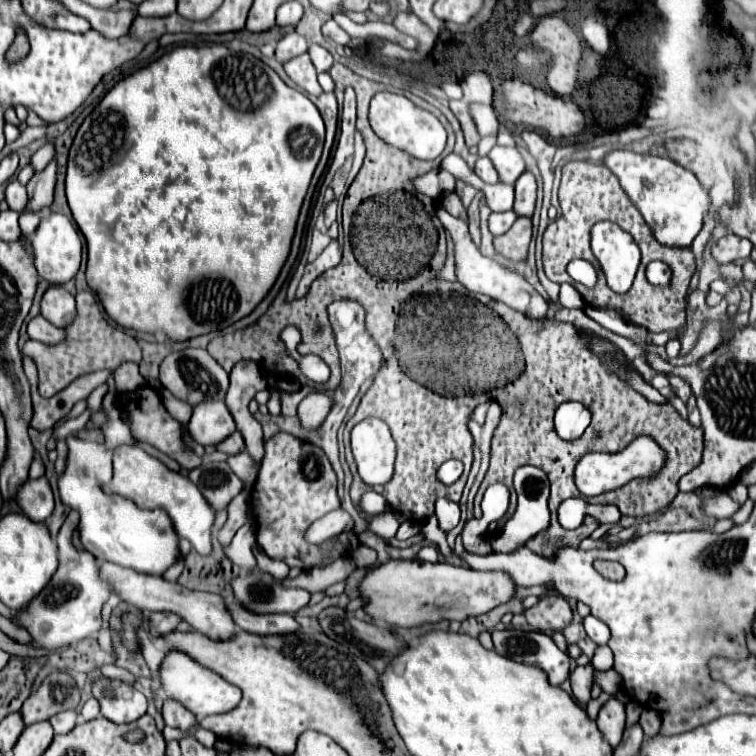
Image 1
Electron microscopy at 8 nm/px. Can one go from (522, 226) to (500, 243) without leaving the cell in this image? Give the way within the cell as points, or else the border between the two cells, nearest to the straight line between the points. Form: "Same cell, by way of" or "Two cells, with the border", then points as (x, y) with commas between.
Same cell, by way of (501, 243)

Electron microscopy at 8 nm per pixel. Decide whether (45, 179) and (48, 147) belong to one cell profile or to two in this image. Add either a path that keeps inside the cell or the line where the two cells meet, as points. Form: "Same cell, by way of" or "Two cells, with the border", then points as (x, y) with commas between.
Two cells, with the border (35, 172), (40, 172), (42, 169), (45, 169), (49, 165), (49, 162), (52, 160), (52, 157), (54, 157)

